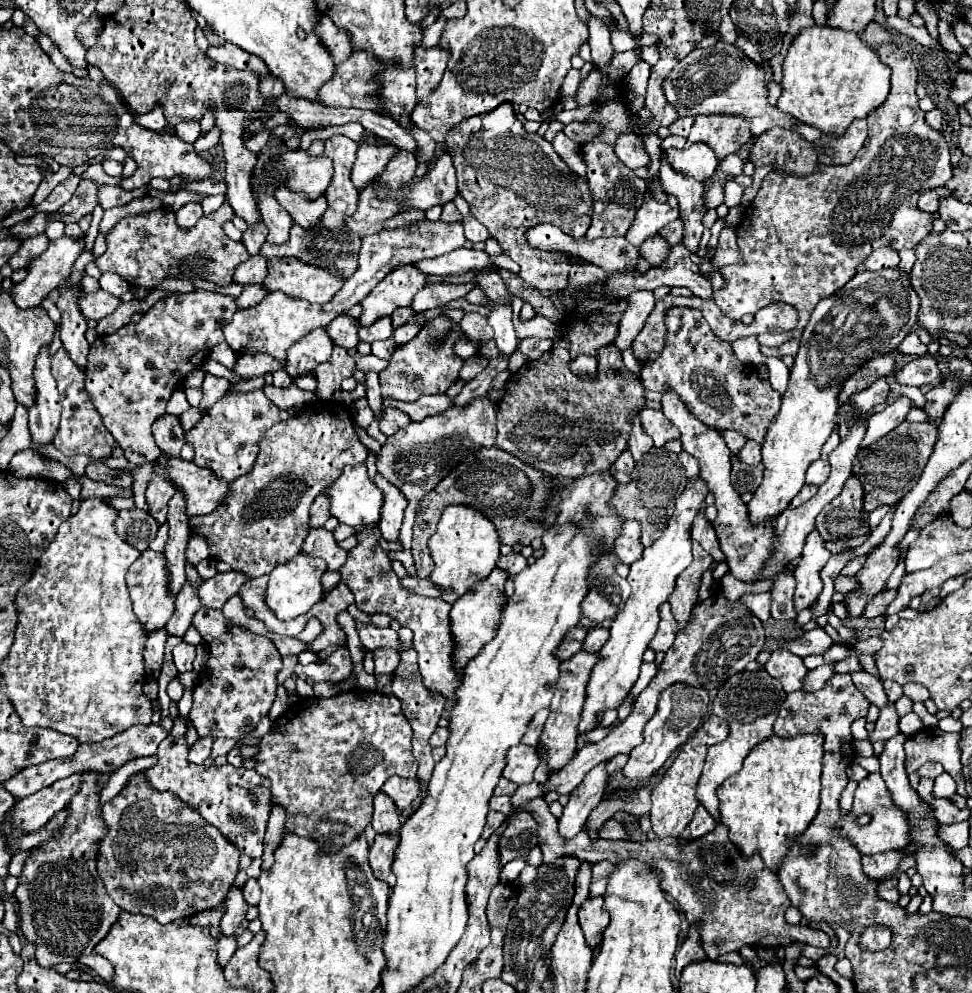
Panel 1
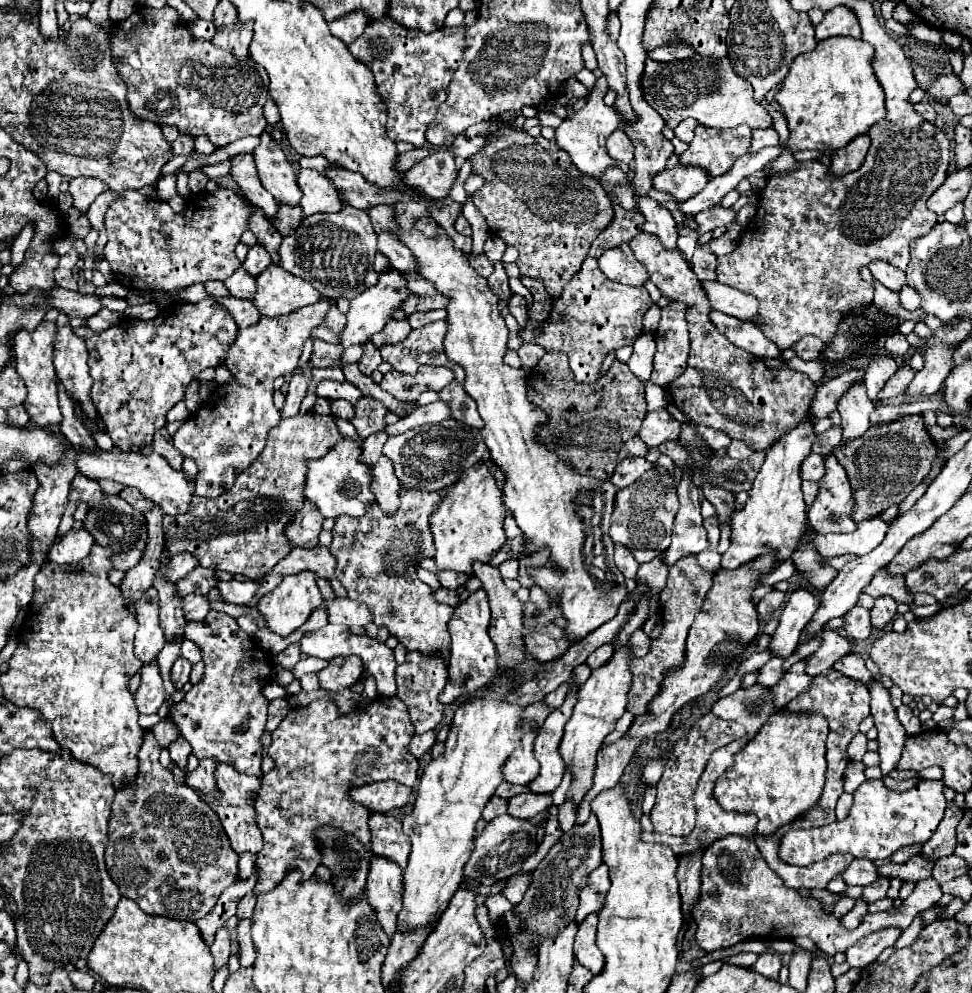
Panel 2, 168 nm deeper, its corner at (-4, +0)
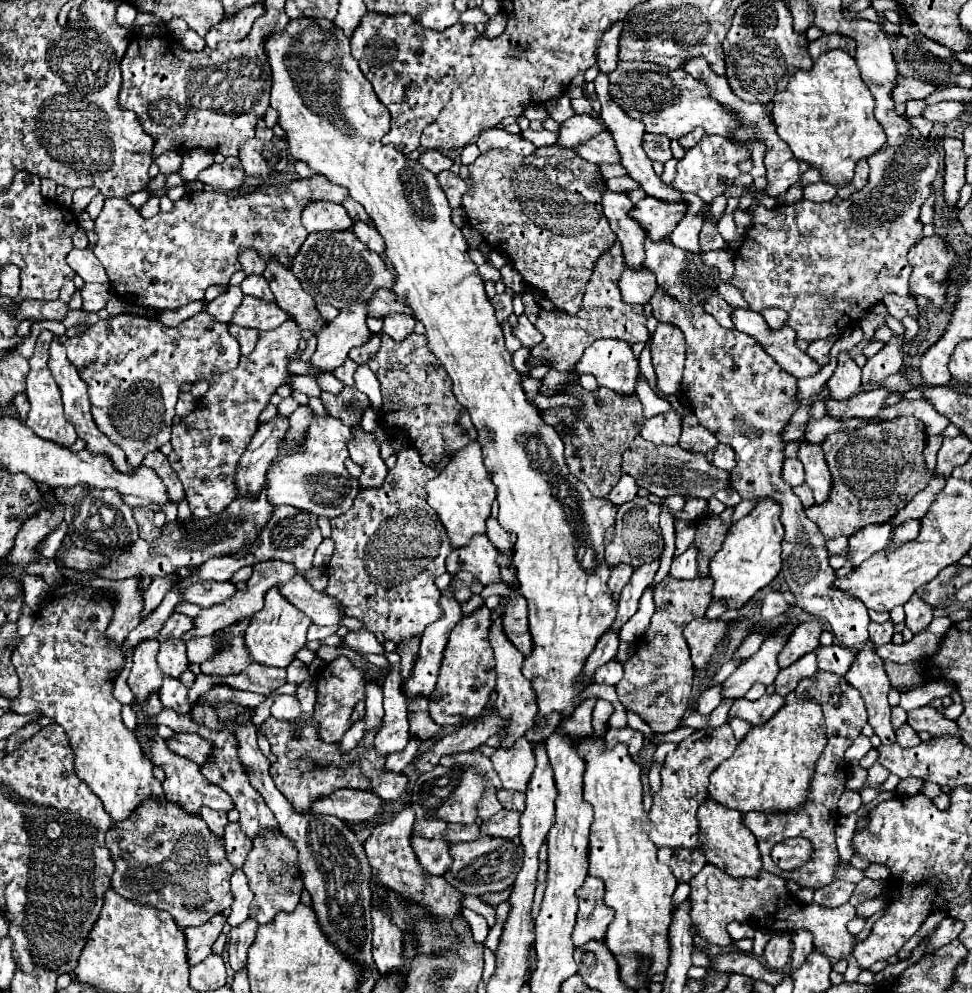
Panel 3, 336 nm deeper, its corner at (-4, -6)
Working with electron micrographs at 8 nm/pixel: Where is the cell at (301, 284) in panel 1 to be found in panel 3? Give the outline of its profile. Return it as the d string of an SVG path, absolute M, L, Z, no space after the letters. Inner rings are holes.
M245 295L241 307L235 311L235 317L231 323L241 325L241 327L251 327L251 329L275 329L281 323L289 319L289 313L283 311L275 301L265 301L259 297Z

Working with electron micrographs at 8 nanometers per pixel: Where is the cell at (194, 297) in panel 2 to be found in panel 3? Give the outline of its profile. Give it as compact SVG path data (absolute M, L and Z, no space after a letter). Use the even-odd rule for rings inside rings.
M229 323L229 333L239 341L239 345L241 345L241 355L251 353L253 347L255 347L255 341L257 341L257 337L259 337L259 331L247 329L247 327L239 327L239 325L235 325L235 323Z

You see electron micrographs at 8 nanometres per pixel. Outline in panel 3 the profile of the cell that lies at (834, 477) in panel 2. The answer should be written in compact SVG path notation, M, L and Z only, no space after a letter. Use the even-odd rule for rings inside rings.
M803 441L797 459L805 465L805 483L813 489L815 503L817 505L825 503L831 489L833 489L833 485L831 485L833 477L831 477L831 471L827 467L821 445L813 445L809 441Z

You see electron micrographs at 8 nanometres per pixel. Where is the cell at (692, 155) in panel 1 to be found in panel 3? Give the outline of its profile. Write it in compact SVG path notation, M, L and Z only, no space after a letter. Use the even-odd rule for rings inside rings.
M645 197L643 201L639 201L631 215L643 225L643 229L651 235L653 241L657 239L665 239L675 225L685 217L687 213L687 205L683 201L659 201L657 197Z

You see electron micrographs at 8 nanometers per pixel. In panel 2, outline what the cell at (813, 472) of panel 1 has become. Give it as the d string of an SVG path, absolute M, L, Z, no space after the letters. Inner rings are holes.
M807 455L801 467L801 479L807 481L817 481L823 477L823 457L821 455Z

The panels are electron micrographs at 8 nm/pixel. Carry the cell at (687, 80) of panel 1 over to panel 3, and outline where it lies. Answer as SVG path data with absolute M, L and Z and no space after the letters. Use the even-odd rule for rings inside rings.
M621 61L613 73L609 73L611 95L623 111L643 121L647 133L667 135L669 139L681 139L685 133L695 127L705 129L707 135L727 135L735 127L741 127L739 117L727 109L723 103L711 97L707 85L699 79L693 79L683 69L663 69L655 63L645 61Z

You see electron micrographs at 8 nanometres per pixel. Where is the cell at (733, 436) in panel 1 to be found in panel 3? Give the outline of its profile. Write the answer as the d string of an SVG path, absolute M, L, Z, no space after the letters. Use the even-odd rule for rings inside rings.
M687 413L681 417L683 421L683 431L681 431L681 439L679 439L679 445L687 451L695 451L695 453L709 453L709 451L715 451L719 441L717 437L703 429L703 425L699 425L699 421L695 421L695 415L693 413Z

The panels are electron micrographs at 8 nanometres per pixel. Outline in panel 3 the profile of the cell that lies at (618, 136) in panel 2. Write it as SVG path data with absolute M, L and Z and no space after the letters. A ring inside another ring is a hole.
M599 133L599 137L595 137L595 141L587 141L587 145L579 145L579 149L575 149L579 157L601 165L601 163L619 163L621 155L615 147L615 139L611 137L611 133Z

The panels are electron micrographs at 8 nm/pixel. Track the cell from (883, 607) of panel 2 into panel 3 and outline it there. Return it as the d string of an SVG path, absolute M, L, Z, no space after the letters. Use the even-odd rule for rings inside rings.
M891 619L885 621L885 623L875 623L875 621L869 623L869 637L875 641L875 645L891 643L893 633L895 633L895 625L893 625Z

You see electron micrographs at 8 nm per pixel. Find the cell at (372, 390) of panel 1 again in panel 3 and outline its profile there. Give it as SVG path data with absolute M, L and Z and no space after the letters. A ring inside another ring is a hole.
M373 335L373 339L367 341L367 345L359 347L359 349L353 349L353 351L349 353L349 357L351 357L355 363L359 363L359 365L367 365L369 359L371 359L371 357L375 355L375 351L379 349L379 345L381 345L379 335Z

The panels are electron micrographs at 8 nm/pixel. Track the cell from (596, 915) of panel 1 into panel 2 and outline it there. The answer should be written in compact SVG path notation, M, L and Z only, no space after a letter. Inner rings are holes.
M589 915L575 935L575 959L587 967L593 975L599 975L603 971L603 953L595 945L595 933L597 933L597 915Z

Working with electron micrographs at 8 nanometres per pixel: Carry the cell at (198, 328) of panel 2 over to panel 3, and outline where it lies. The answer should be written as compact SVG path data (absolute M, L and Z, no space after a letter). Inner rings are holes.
M207 311L185 319L177 327L165 327L155 319L143 319L133 315L117 315L109 321L99 321L91 325L83 335L71 337L65 343L67 357L79 369L79 375L89 385L91 411L97 427L107 433L107 437L119 445L131 467L139 465L149 451L159 449L171 439L171 421L175 417L175 403L181 393L183 383L211 379L217 373L227 373L239 363L241 351L235 337L227 331L225 323L215 321Z

